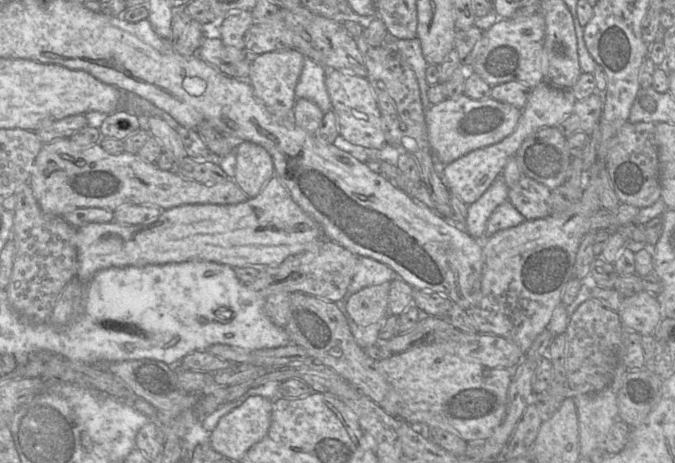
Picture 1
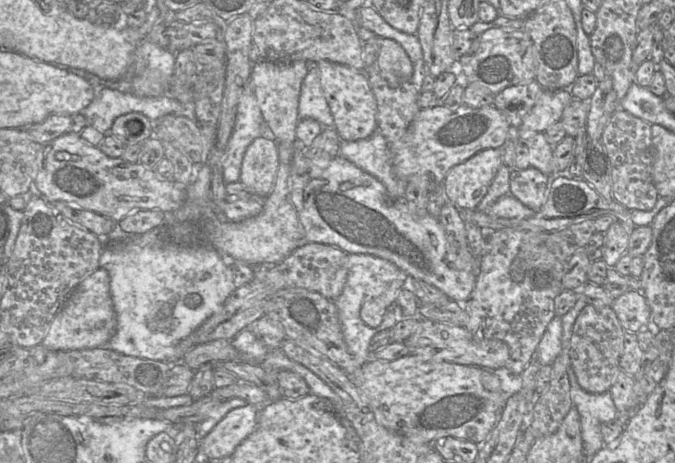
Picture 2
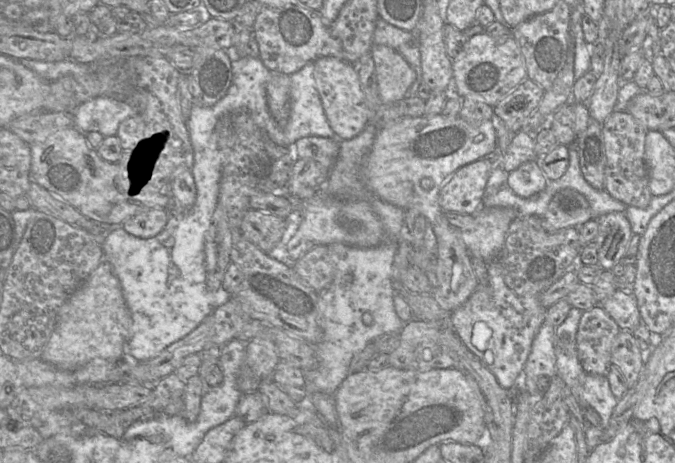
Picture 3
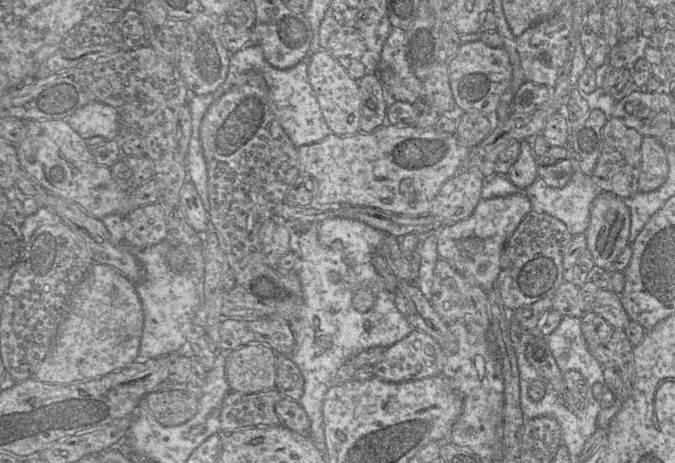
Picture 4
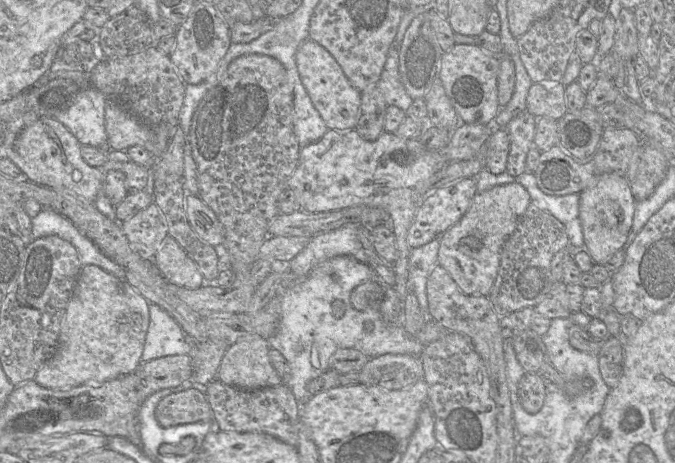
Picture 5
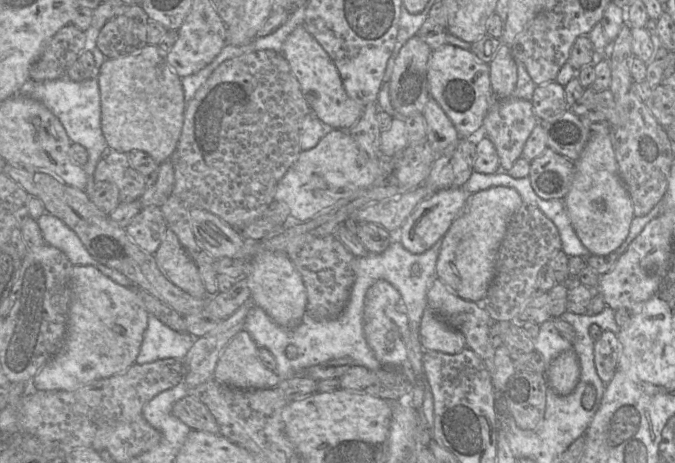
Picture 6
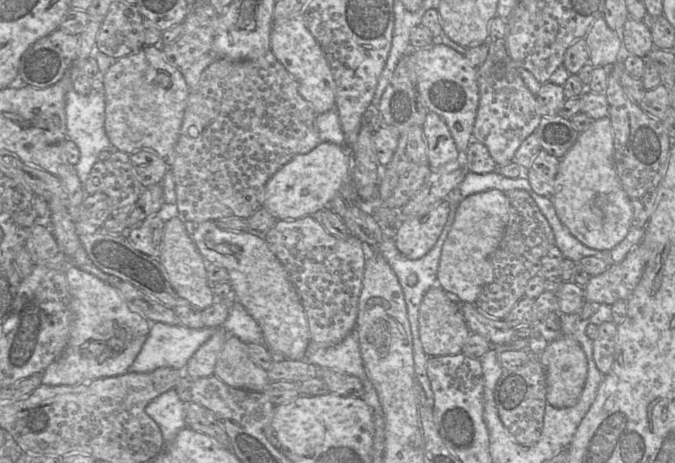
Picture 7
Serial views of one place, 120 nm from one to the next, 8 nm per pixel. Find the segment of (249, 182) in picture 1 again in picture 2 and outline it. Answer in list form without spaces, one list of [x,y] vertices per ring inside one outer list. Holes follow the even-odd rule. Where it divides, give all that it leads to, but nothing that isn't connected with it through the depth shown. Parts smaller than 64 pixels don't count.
[[[257,137],[245,150],[238,182],[265,198],[274,186],[278,167],[276,142],[272,137]]]

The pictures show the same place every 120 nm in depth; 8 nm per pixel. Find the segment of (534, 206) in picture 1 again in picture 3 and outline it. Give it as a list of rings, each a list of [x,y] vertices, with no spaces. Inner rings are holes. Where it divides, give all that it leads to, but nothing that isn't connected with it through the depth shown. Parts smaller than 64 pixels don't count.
[[[538,159],[526,161],[507,174],[506,185],[518,196],[529,198],[544,190],[547,178]]]

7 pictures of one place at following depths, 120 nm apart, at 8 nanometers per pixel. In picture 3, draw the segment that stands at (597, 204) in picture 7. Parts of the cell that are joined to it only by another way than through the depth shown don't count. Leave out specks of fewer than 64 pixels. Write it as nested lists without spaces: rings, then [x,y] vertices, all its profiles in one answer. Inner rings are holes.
[[[610,212],[592,219],[597,219],[599,224],[597,237],[594,239],[598,245],[598,265],[604,270],[610,270],[619,262],[627,249],[633,235],[631,225],[624,212]]]

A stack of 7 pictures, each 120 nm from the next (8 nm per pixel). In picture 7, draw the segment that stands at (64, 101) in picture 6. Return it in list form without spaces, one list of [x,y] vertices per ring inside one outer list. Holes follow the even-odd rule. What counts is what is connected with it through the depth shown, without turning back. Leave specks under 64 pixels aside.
[[[71,89],[67,92],[65,99],[67,137],[79,148],[80,158],[75,165],[75,169],[80,181],[84,184],[93,165],[99,160],[98,155],[100,152],[113,147],[105,132],[105,95],[103,92],[98,92],[94,89],[88,95],[81,95],[74,89]]]

